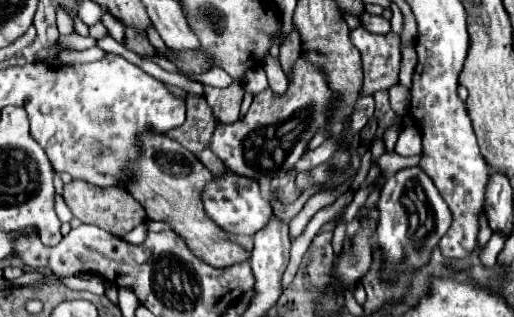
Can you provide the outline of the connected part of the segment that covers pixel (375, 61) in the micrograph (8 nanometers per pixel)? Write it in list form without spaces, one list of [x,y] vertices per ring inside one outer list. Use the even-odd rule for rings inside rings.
[[[364,26],[350,30],[350,36],[362,54],[364,66],[364,84],[360,96],[394,86],[400,70],[400,36],[396,32],[372,34]]]

